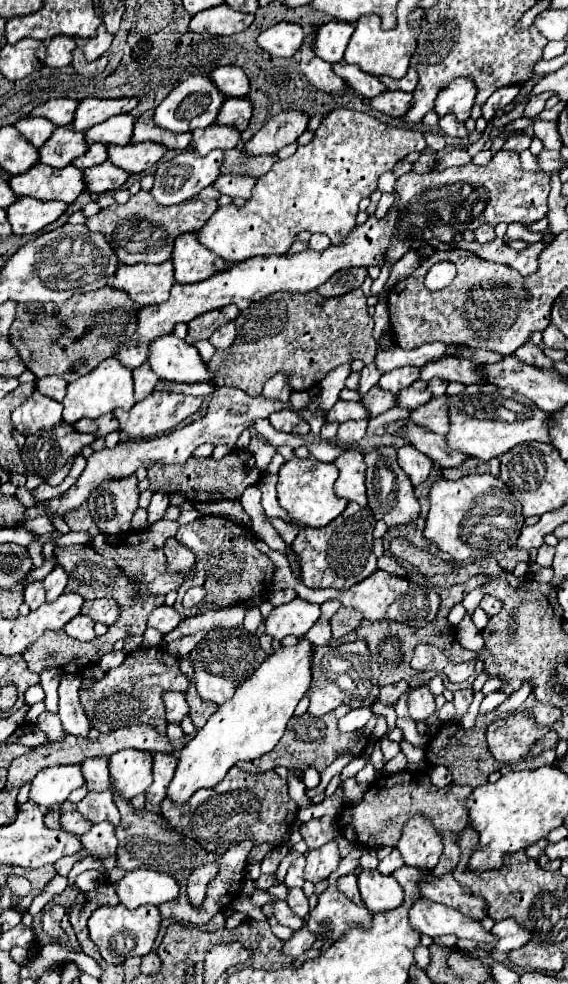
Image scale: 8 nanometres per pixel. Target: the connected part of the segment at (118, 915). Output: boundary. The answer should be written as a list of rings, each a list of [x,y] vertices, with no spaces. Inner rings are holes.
[[[102,905],[88,919],[88,931],[90,931],[90,939],[96,943],[102,959],[106,963],[120,965],[128,957],[144,957],[150,953],[150,949],[156,941],[156,935],[160,931],[160,921],[162,921],[160,911],[158,911],[158,907],[152,907],[152,905],[144,905],[136,911],[130,911],[124,905],[114,905],[114,907]]]

